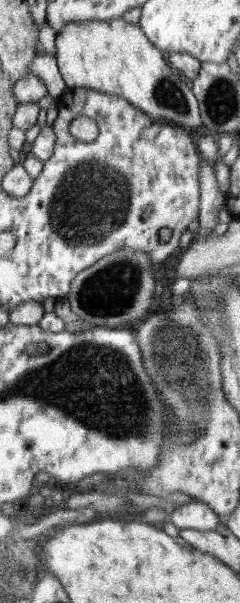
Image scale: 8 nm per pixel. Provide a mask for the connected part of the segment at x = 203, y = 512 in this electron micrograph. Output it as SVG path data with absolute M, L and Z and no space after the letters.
M192 499L188 505L178 505L170 515L170 523L178 529L196 529L196 531L214 531L222 519L218 519L204 503Z

